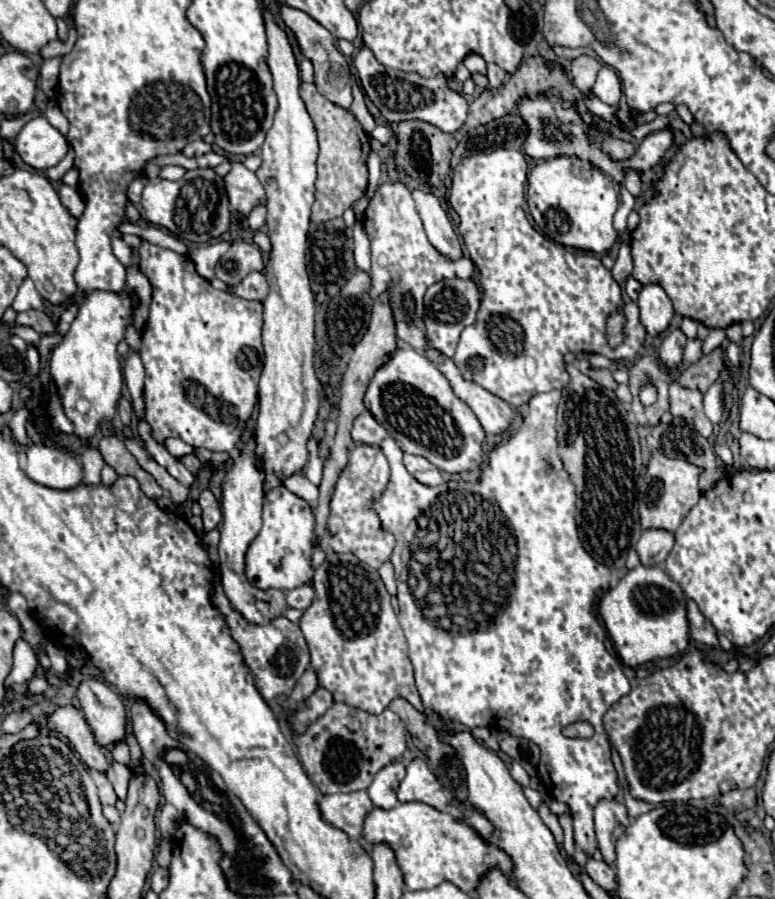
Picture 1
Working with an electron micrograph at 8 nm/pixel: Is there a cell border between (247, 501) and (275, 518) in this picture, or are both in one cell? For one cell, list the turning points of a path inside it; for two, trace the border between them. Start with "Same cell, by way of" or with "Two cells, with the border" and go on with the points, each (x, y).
Two cells, with the border (265, 493), (262, 529), (258, 532), (256, 538), (252, 540), (246, 552), (245, 564)

